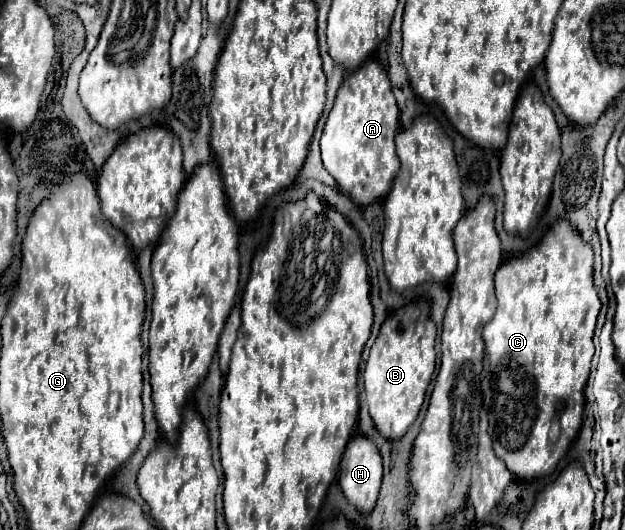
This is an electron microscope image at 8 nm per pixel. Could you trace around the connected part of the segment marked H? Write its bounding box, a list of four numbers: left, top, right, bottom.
[339,435,383,513]

